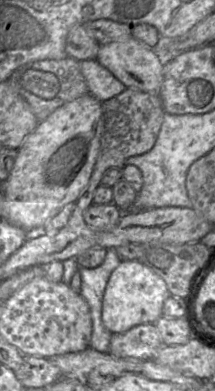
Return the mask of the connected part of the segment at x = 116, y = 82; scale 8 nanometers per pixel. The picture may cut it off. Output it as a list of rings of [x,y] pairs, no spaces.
[[[96,59],[80,62],[89,93],[99,101],[106,101],[122,93],[127,87]]]

